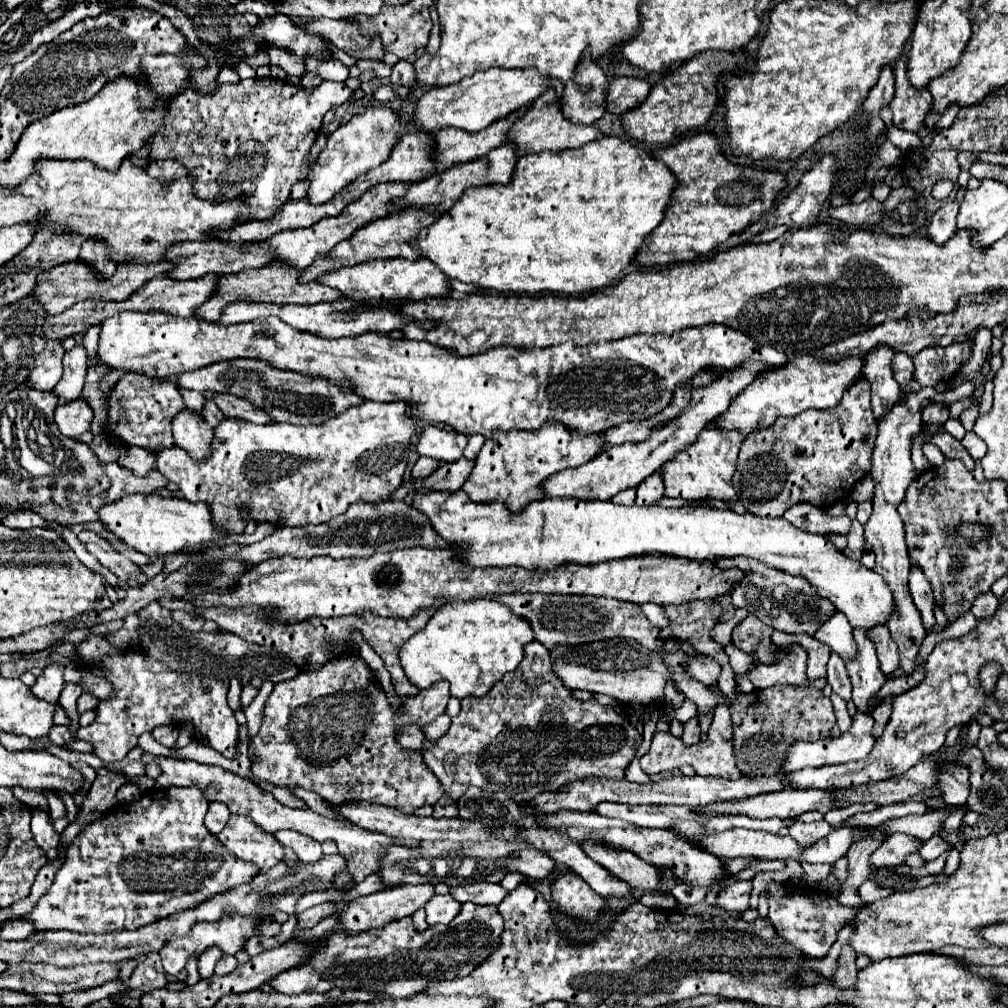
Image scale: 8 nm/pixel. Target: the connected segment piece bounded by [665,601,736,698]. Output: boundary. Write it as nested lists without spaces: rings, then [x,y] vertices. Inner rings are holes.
[[[689,601],[689,603],[683,603],[683,605],[667,605],[665,611],[667,611],[667,617],[671,619],[671,631],[673,631],[673,635],[681,637],[683,641],[687,641],[689,645],[693,645],[703,655],[713,657],[713,659],[717,659],[721,663],[722,671],[717,685],[727,697],[733,698],[736,690],[735,679],[733,679],[735,673],[733,673],[733,669],[729,665],[729,659],[727,659],[725,651],[721,649],[721,645],[711,639],[711,629],[713,629],[715,623],[719,623],[721,607],[715,601]]]

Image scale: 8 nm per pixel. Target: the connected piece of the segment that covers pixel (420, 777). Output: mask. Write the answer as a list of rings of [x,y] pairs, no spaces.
[[[345,655],[327,663],[319,671],[303,671],[291,681],[277,683],[265,703],[259,735],[253,739],[253,751],[259,755],[259,763],[253,763],[255,777],[287,789],[303,787],[307,791],[315,791],[323,797],[323,801],[335,805],[343,801],[375,801],[403,813],[413,813],[425,803],[435,805],[445,795],[443,787],[439,785],[437,777],[423,767],[419,753],[399,749],[395,735],[405,723],[419,721],[425,725],[445,713],[451,697],[447,681],[437,681],[431,689],[419,691],[419,695],[411,701],[403,701],[403,713],[395,713],[387,703],[387,695],[381,685],[369,681],[369,675],[371,671],[359,655]]]

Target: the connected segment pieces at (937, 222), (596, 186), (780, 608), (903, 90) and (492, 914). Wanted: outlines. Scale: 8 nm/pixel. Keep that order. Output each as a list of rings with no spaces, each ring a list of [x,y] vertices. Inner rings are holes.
[[[947,203],[943,205],[931,219],[931,225],[927,225],[927,237],[935,243],[935,245],[943,245],[951,239],[951,235],[955,233],[955,217],[959,211],[959,203]]]
[[[601,137],[577,149],[519,157],[507,185],[467,189],[427,231],[419,231],[415,247],[421,249],[421,257],[433,261],[447,277],[481,289],[527,295],[591,293],[609,287],[631,265],[643,237],[663,221],[671,189],[675,189],[675,175],[663,163],[637,151],[627,141]]]
[[[743,557],[725,559],[725,561],[739,561],[739,565],[747,565],[747,569],[751,569],[751,573],[747,573],[747,577],[743,579],[743,585],[739,585],[739,589],[735,589],[735,593],[731,595],[731,605],[735,609],[739,607],[747,609],[775,631],[807,633],[809,637],[813,637],[815,631],[823,625],[823,621],[827,621],[837,611],[831,601],[819,597],[817,591],[811,587],[811,583],[807,583],[799,575],[789,575],[779,569],[765,567],[759,561],[751,561]]]
[[[901,57],[893,65],[895,73],[895,95],[889,103],[893,121],[899,129],[917,133],[923,129],[923,117],[931,111],[933,97],[927,89],[915,89],[907,77],[907,57]]]
[[[465,903],[461,905],[459,915],[453,919],[451,925],[443,927],[435,927],[435,929],[427,929],[423,933],[417,933],[413,929],[413,921],[411,917],[405,917],[403,921],[393,921],[391,925],[387,925],[387,929],[375,929],[375,933],[363,933],[359,937],[333,937],[331,941],[321,941],[315,947],[315,955],[311,957],[311,961],[303,967],[295,967],[289,969],[285,973],[279,973],[277,977],[273,977],[269,981],[269,985],[285,995],[297,995],[303,991],[329,991],[333,987],[337,989],[365,989],[365,991],[373,991],[381,997],[411,997],[421,993],[429,981],[441,981],[441,979],[449,979],[449,977],[463,977],[467,973],[471,973],[475,969],[475,965],[479,965],[479,961],[485,961],[493,951],[495,945],[499,945],[499,937],[503,931],[503,919],[499,917],[497,907],[481,907],[475,903]]]

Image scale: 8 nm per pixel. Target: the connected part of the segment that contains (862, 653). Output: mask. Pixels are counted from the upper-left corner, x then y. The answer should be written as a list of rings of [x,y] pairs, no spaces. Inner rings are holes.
[[[855,629],[855,641],[859,645],[855,661],[847,663],[847,671],[853,683],[853,703],[859,711],[867,711],[875,705],[875,697],[883,683],[887,681],[879,669],[879,661],[875,657],[875,645],[867,639],[865,629]]]

